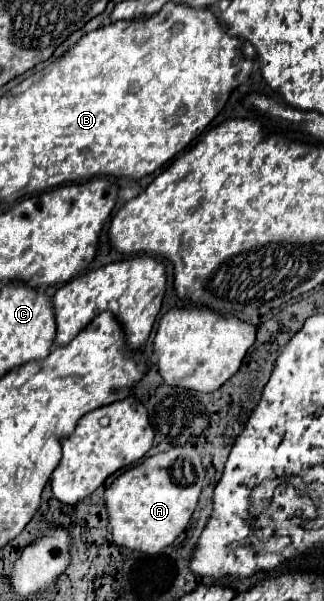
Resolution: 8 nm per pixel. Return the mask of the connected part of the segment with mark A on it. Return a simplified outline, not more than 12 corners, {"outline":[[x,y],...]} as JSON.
{"outline":[[194,449],[126,469],[104,493],[114,543],[160,553],[206,473]]}

